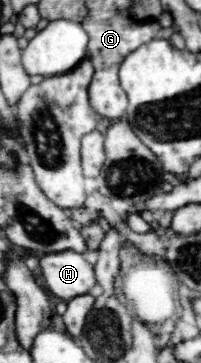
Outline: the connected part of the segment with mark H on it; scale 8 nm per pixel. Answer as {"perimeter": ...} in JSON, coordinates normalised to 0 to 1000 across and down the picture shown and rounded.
{"perimeter":[[[239,694],[199,711],[199,744],[239,799],[318,832],[428,810],[478,777],[468,738],[388,694]]]}

